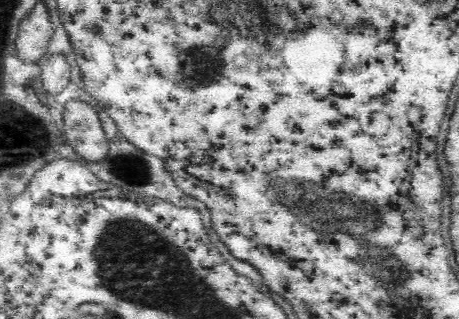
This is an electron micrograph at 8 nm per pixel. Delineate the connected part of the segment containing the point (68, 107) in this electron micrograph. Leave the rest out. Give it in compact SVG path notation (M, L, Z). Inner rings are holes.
M72 99L64 105L64 127L68 143L86 161L98 163L108 155L108 143L104 129L100 127L97 111L91 105Z

